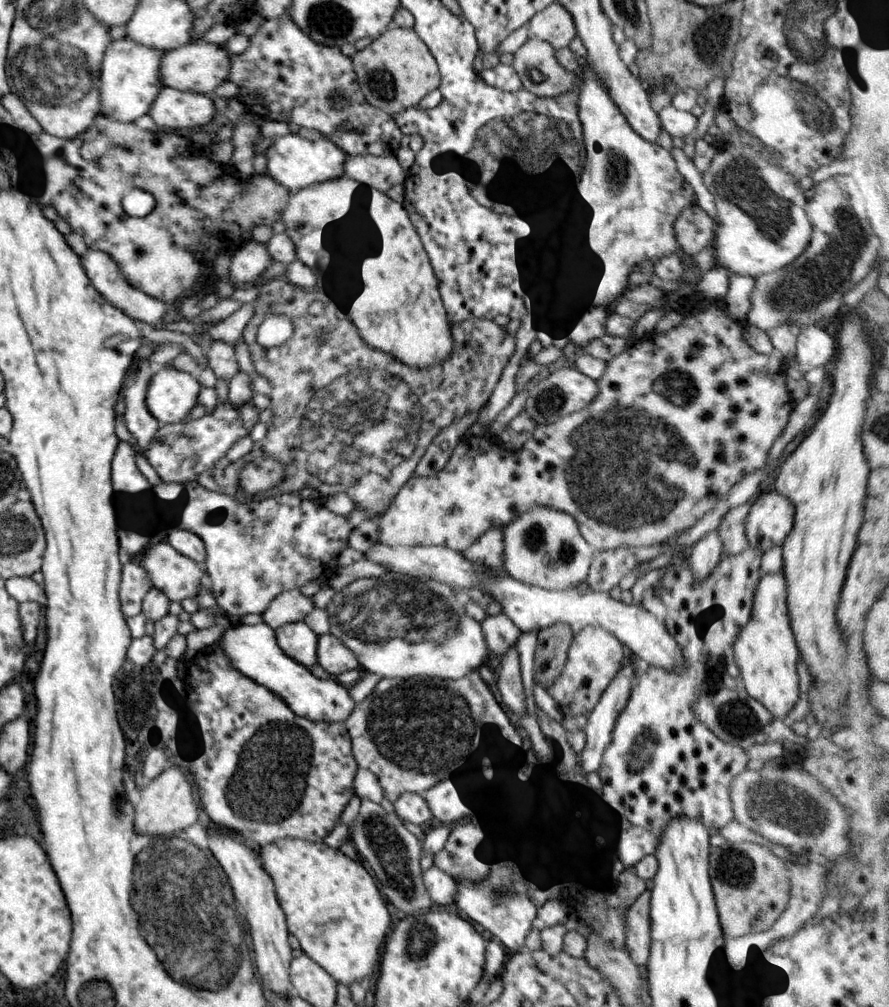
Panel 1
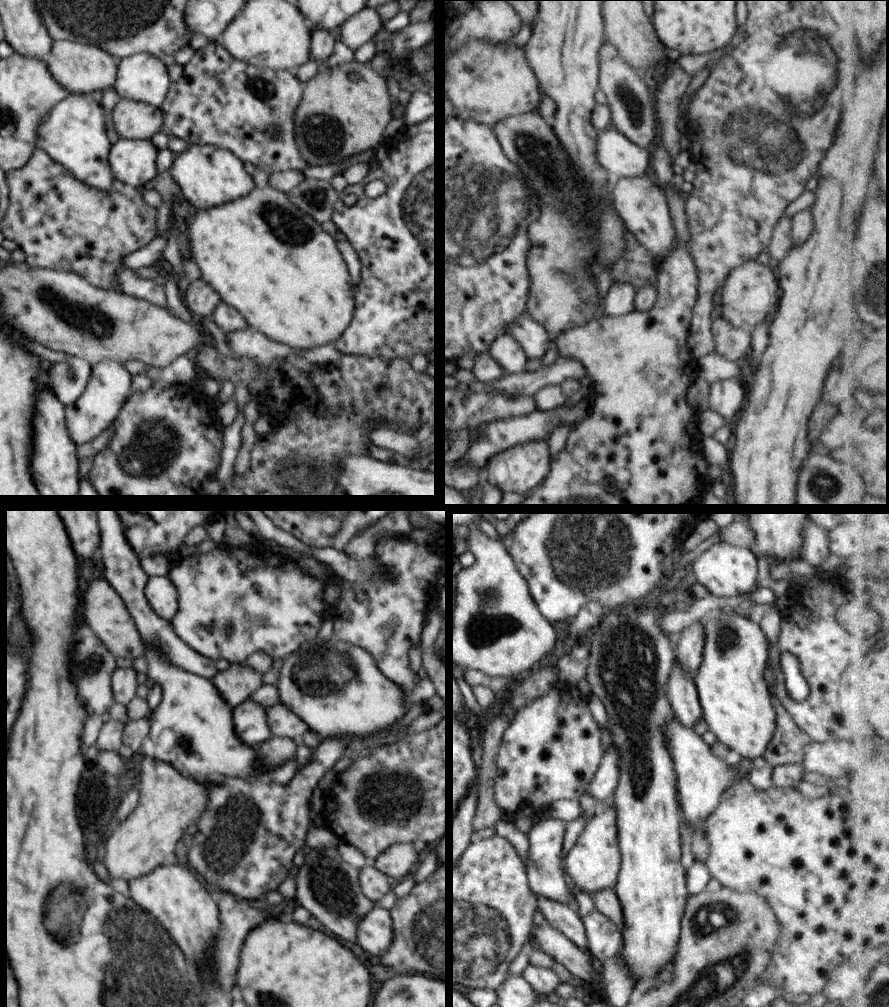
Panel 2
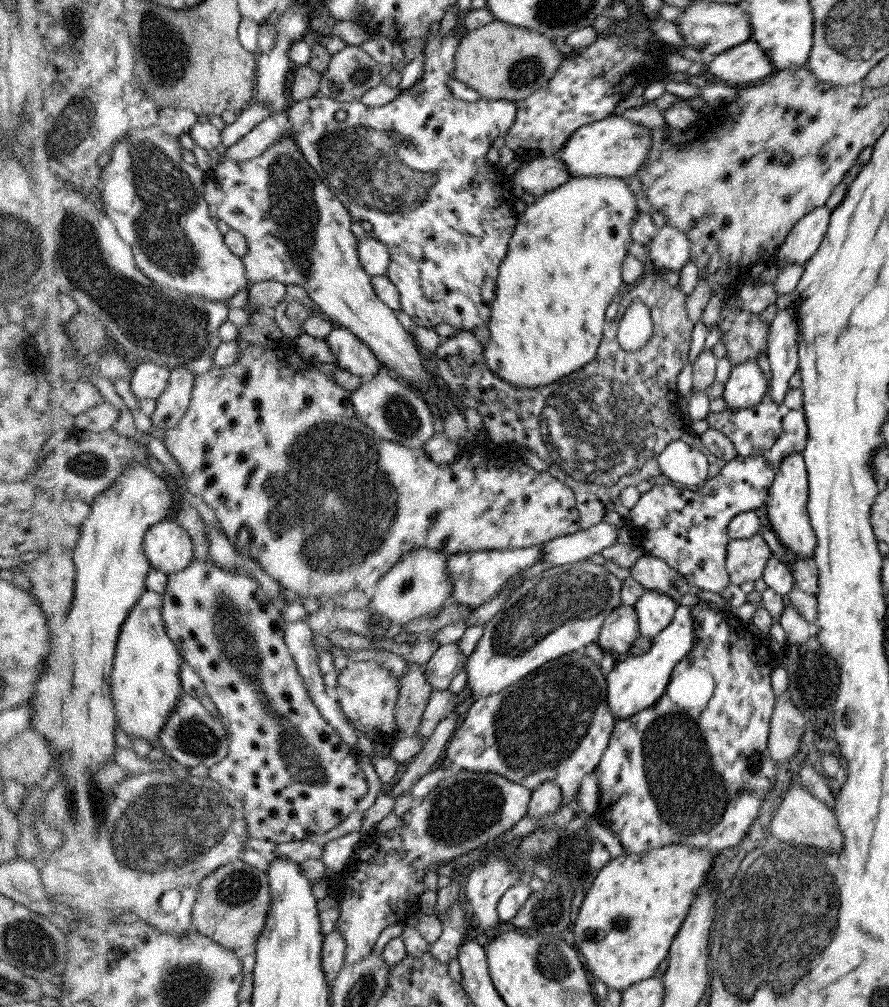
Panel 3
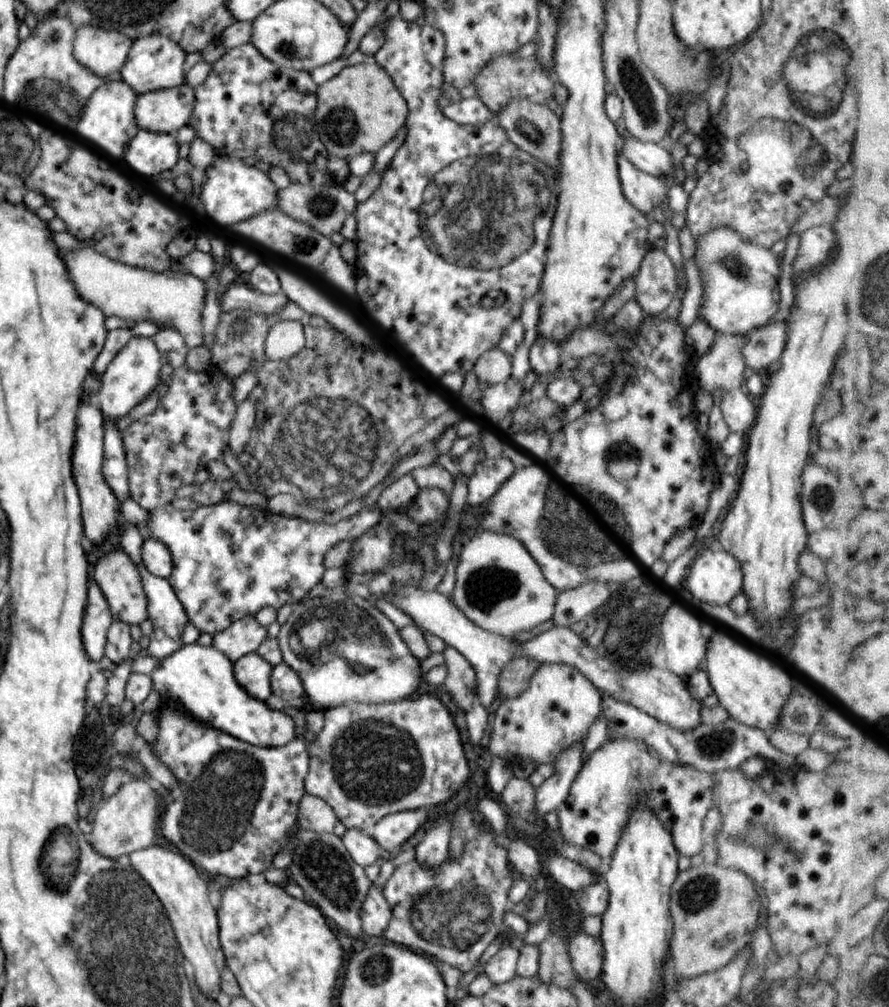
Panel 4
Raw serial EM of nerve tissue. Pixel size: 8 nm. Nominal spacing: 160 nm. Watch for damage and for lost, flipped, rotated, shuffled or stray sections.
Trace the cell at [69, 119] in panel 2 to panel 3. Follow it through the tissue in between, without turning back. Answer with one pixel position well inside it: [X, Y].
[782, 19]

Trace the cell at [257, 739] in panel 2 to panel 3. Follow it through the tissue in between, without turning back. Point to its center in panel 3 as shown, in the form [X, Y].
[653, 611]

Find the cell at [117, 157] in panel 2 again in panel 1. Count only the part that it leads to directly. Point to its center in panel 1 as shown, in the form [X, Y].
[178, 110]

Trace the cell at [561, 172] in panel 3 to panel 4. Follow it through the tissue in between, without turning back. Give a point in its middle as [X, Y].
[330, 208]

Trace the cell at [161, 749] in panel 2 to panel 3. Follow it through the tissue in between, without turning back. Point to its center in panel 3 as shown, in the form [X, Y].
[634, 682]

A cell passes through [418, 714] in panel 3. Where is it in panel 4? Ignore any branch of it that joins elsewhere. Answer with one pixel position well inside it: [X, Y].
[514, 680]

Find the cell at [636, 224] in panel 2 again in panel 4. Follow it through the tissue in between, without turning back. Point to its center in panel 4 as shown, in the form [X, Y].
[644, 191]

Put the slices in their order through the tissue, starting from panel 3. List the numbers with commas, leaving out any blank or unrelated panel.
3, 1, 4, 2

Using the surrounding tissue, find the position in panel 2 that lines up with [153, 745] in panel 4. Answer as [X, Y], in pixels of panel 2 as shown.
[163, 783]

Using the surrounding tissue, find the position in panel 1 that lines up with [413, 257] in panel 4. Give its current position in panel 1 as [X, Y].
[457, 204]

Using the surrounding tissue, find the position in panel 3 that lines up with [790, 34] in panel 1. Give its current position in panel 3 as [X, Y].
[96, 31]

